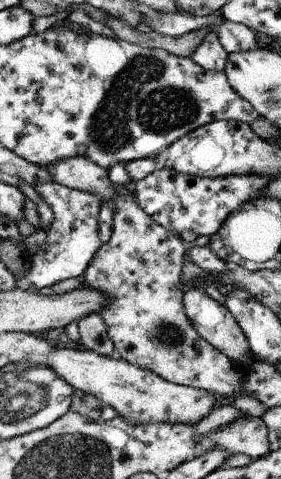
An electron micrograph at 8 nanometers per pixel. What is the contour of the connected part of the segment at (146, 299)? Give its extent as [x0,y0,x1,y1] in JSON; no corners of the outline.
[48,157,242,398]

